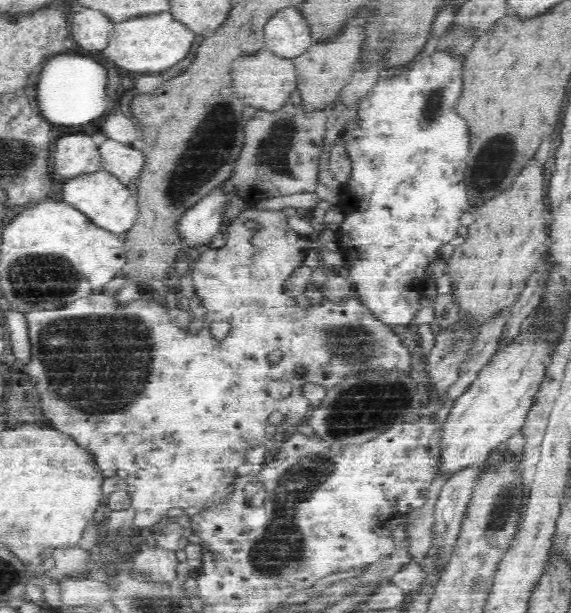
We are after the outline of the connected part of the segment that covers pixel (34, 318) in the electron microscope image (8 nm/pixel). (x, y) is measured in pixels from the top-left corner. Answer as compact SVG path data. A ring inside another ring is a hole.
M246 206L242 210L241 216L234 218L232 224L228 226L225 232L226 242L222 242L222 246L206 246L206 250L201 250L198 258L190 258L186 254L186 249L180 250L176 261L187 258L188 269L192 276L195 294L200 297L202 304L206 307L204 314L203 328L200 332L188 332L185 327L176 324L172 319L163 316L163 309L160 304L147 303L145 300L135 300L124 305L118 306L115 299L110 295L100 296L101 293L89 294L84 298L77 298L74 302L70 302L56 310L28 310L25 315L28 319L29 335L31 338L31 358L27 363L27 373L30 375L32 384L39 392L39 404L41 412L58 430L73 436L82 446L89 447L93 451L93 455L97 459L98 467L104 472L118 472L123 474L126 481L126 491L131 497L131 506L136 510L136 516L133 525L142 526L147 530L156 530L157 525L163 519L168 509L176 506L201 506L202 508L210 504L218 504L226 502L234 480L234 470L246 464L247 452L250 447L263 446L266 438L267 418L272 412L281 412L284 420L292 430L298 424L307 422L312 412L312 406L308 399L302 394L302 388L306 388L308 384L318 384L322 388L333 389L334 386L342 384L344 381L350 380L352 377L358 376L358 372L366 372L366 370L394 370L400 374L412 374L412 356L410 350L404 346L402 338L396 334L396 330L403 330L390 323L384 323L382 319L374 315L365 303L360 294L356 296L357 291L350 289L350 296L346 296L340 302L332 302L326 296L320 300L320 304L310 304L308 308L298 306L296 298L288 298L288 294L284 294L284 282L293 274L295 268L303 264L307 253L309 252L309 238L298 235L287 223L287 217L282 210L260 210L258 206ZM250 219L261 224L257 230L246 227L243 222ZM213 322L228 322L228 333L222 340L214 339L210 333L210 325ZM268 350L281 350L284 358L276 364L276 366L268 365L266 361L266 352ZM296 367L305 367L307 373L303 377L296 377L294 369ZM276 378L287 378L294 385L294 392L288 398L280 400L270 399L266 393L266 382L268 380L276 380Z

